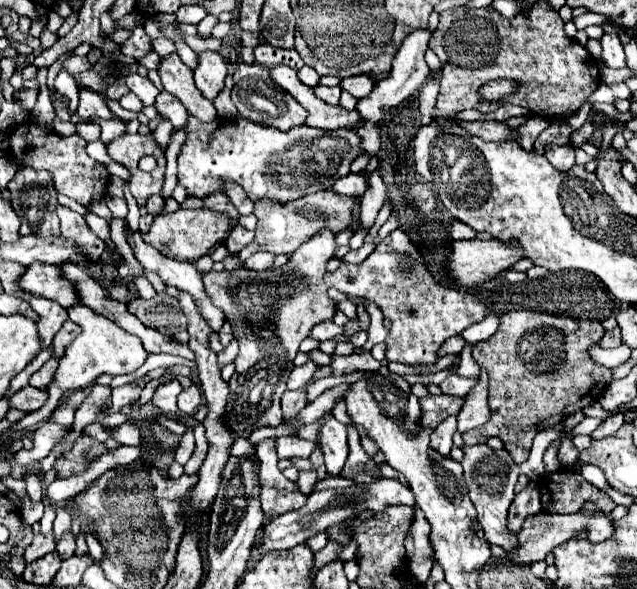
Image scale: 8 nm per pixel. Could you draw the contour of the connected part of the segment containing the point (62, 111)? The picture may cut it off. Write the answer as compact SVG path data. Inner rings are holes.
M56 94L51 98L52 98L52 104L56 111L57 116L65 122L69 121L71 117L68 111L69 99L66 96L62 96L60 94Z

